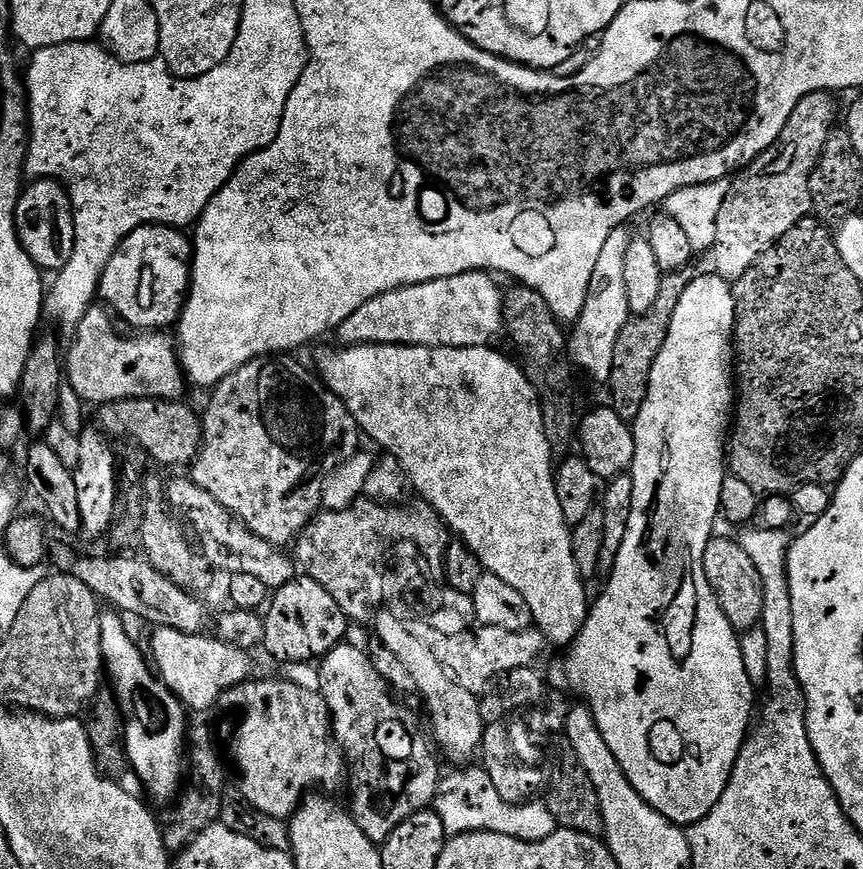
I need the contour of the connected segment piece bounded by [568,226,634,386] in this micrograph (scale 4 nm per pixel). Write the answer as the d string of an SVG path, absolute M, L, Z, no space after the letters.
M627 227L615 228L606 238L606 246L602 246L602 254L598 254L598 262L594 266L594 274L590 278L586 306L582 306L582 314L574 321L568 336L568 355L575 367L580 368L600 386L607 385L610 370L614 370L614 346L618 342L618 334L622 334L622 326L630 319L626 302L626 282L622 278L622 262L626 262L626 246L634 239Z

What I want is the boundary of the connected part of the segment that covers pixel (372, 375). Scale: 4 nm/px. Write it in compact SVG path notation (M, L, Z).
M349 344L347 346L335 346L336 348L324 348L316 356L316 368L319 379L337 396L350 410L354 422L360 427L361 433L368 436L387 455L400 463L402 470L406 470L408 483L416 488L419 495L428 505L444 519L445 524L453 533L456 532L459 539L467 548L480 559L480 565L485 572L502 578L522 598L526 598L526 606L530 606L532 623L543 633L545 641L561 646L567 646L575 640L577 634L588 617L590 607L590 595L584 589L585 581L582 579L578 566L574 562L574 550L572 549L572 528L562 518L562 506L558 506L558 494L556 493L556 481L554 479L554 457L552 447L546 442L546 434L542 430L542 410L540 400L524 374L524 369L515 359L507 360L500 352L495 352L495 347L482 348L415 348L405 344Z

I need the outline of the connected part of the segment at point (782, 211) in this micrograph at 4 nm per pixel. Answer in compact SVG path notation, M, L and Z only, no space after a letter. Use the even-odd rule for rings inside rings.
M815 92L802 98L802 102L794 106L794 114L790 114L780 137L761 156L756 157L747 168L740 169L731 177L732 185L722 202L722 210L718 210L716 242L710 249L712 264L716 267L713 268L715 275L729 282L742 278L742 274L750 270L753 262L775 240L782 238L786 230L790 230L798 221L805 219L813 211L810 178L830 134L837 127L836 99L837 97L830 92Z

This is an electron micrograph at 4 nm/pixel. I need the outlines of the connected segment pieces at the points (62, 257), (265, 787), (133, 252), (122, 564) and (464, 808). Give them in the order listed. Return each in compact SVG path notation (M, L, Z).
M36 178L31 183L20 193L16 207L16 233L37 268L59 270L70 262L70 254L74 250L74 218L68 190L55 180Z
M249 678L237 688L220 695L218 704L240 708L244 715L244 728L234 728L234 743L240 751L240 768L244 768L244 785L240 793L262 814L287 821L299 807L306 790L323 790L332 794L346 780L346 761L330 727L330 713L319 691L291 684L288 680L255 680Z
M143 224L116 247L110 262L106 262L106 270L100 276L99 299L101 301L104 299L103 303L117 317L120 315L126 323L133 324L136 327L133 329L164 330L167 329L167 324L175 325L179 321L180 310L184 306L192 274L190 263L192 242L187 235L185 237L184 235L181 229L171 228L168 224Z
M60 544L57 548L55 546L51 549L50 560L56 563L55 571L57 573L78 578L78 582L87 586L105 605L108 603L108 606L127 614L129 617L131 617L130 615L137 616L138 619L145 620L146 623L152 624L151 626L156 628L178 630L182 634L190 634L191 636L201 635L205 631L204 604L200 601L203 599L199 595L182 590L174 582L170 582L170 578L166 578L161 572L154 570L154 566L149 564L147 559L140 557L139 560L136 554L107 555L79 556L70 545Z
M482 766L464 770L460 774L445 775L436 789L432 809L442 818L443 828L449 835L490 832L522 838L523 841L541 841L556 832L558 827L547 803L543 801L528 800L519 804L506 802Z

